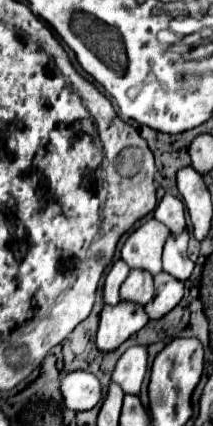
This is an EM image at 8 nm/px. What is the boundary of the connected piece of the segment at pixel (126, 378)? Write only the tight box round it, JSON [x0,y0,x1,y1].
[111,345,147,395]

